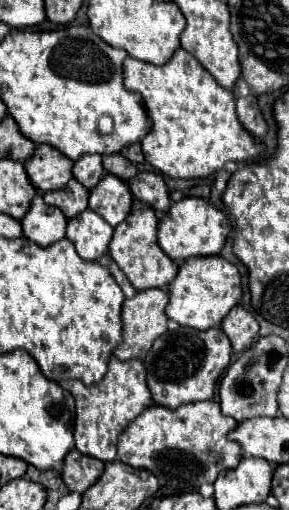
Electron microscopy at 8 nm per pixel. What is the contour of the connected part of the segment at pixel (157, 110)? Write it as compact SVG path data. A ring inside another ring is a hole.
M178 48L172 54L172 58L162 66L126 58L122 62L122 68L124 68L124 88L130 92L138 92L142 96L144 108L152 120L150 132L142 138L140 144L146 162L150 162L158 172L170 178L202 178L216 172L228 162L254 160L260 156L260 152L264 152L264 146L256 146L254 138L242 128L236 116L236 100L232 92L222 88L186 50Z

